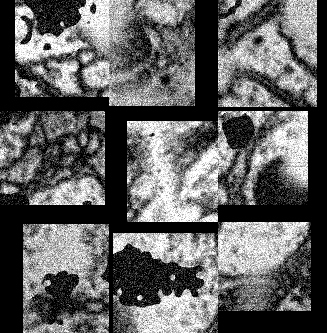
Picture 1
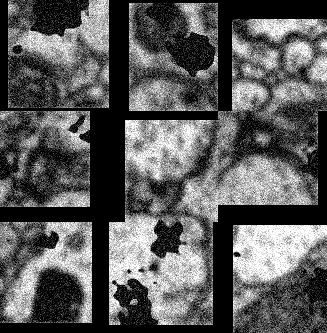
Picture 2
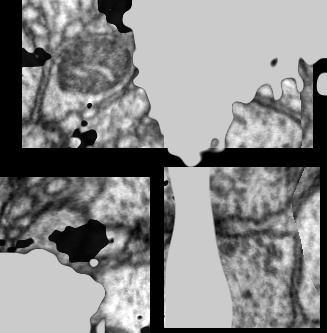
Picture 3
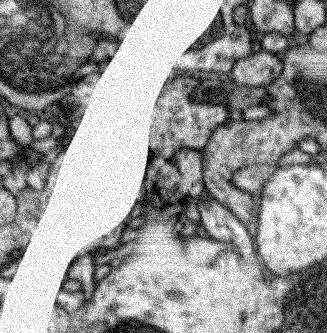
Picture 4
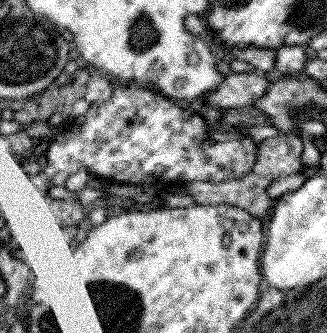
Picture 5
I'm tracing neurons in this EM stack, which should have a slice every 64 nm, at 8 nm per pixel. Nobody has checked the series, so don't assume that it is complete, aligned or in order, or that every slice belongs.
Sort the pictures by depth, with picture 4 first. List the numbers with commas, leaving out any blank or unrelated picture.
4, 2, 5, 3, 1

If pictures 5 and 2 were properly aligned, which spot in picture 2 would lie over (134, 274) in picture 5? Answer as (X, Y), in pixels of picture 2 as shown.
(75, 261)

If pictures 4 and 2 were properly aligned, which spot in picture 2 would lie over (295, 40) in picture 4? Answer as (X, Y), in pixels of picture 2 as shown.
(278, 72)

